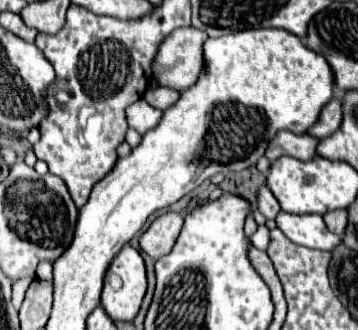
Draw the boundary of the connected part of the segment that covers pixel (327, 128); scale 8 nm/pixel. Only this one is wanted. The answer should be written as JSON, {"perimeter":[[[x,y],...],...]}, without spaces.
{"perimeter":[[[332,98],[320,112],[318,120],[314,126],[310,126],[306,130],[306,134],[310,134],[312,138],[316,140],[322,140],[326,136],[330,136],[334,130],[340,128],[340,122],[342,122],[342,108],[340,108],[340,100],[338,98]]]}

